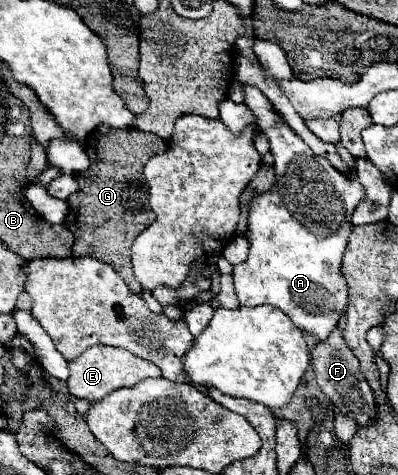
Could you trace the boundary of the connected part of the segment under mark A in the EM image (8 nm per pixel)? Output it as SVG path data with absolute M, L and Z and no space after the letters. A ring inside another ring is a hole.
M245 86L247 106L253 110L259 128L267 134L271 142L271 152L275 162L281 162L281 172L277 172L277 184L281 184L281 194L277 190L267 190L251 200L249 208L249 258L237 264L233 270L235 290L241 306L263 306L271 304L283 310L297 328L313 334L317 340L327 340L329 332L339 324L341 314L347 308L347 286L341 272L341 256L347 246L347 236L353 228L351 214L355 206L363 200L363 186L357 178L347 180L337 172L323 156L313 154L313 150L273 112L271 102L253 86Z

